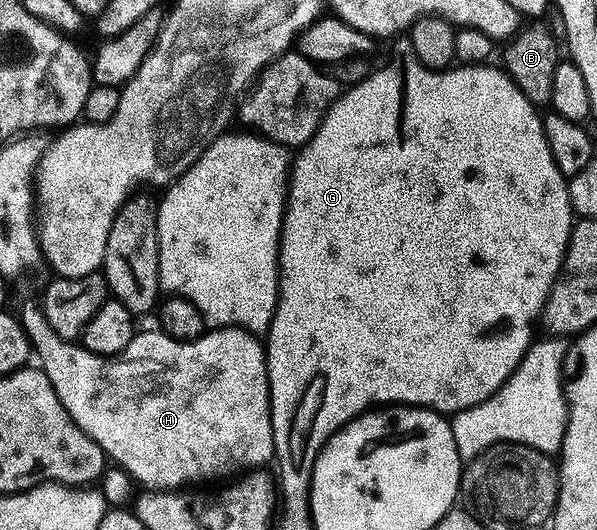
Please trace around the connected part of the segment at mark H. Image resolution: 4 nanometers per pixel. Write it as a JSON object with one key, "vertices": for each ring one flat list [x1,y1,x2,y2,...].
{"vertices":[[35,302,25,303,19,312,21,328,29,334,29,342,33,344,36,358,41,358,40,370,44,371,46,377,51,381,59,401,63,401,63,409,91,437,105,450,106,456,113,459,118,468,121,468,132,476,142,488,149,491,176,491,188,488,188,483,205,483,208,479,225,479,240,476,242,473,252,472,254,469,264,468,264,463,272,464,275,459,275,433,273,432,273,414,271,413,271,397,269,396,269,356,267,347,258,336,249,331,241,331,237,327,223,327,210,330,208,333,196,339,193,343,180,343,171,337,167,337,159,329,134,334,131,345,118,355,96,355,88,351,83,345,69,342,59,337,55,329,45,319,42,308]]}

